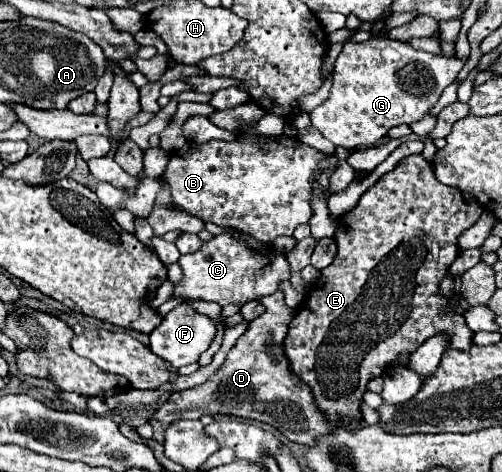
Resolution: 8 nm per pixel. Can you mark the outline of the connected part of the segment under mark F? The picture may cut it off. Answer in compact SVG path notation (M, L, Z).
M179 304L177 308L173 308L161 322L161 326L157 326L149 338L151 338L151 352L157 354L159 358L163 358L165 362L169 362L173 368L181 368L187 364L193 364L199 360L199 356L209 348L209 344L213 342L217 332L217 326L213 320L209 320L207 316L197 314L189 304Z

